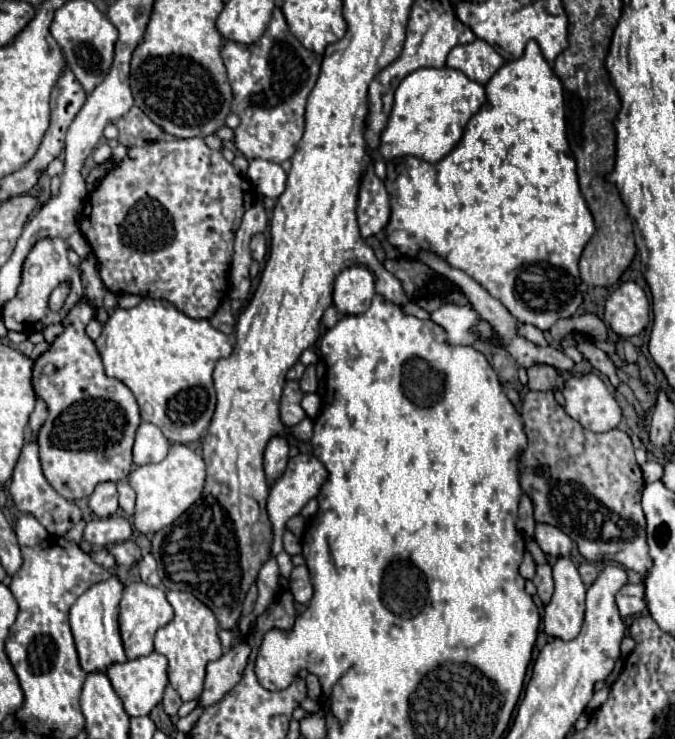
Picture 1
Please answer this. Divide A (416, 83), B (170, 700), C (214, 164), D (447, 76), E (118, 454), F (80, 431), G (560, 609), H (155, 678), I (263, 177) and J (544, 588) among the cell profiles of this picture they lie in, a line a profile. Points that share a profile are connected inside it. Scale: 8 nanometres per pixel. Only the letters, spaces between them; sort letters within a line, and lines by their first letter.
A D
B
C
E F
G
H
I
J

